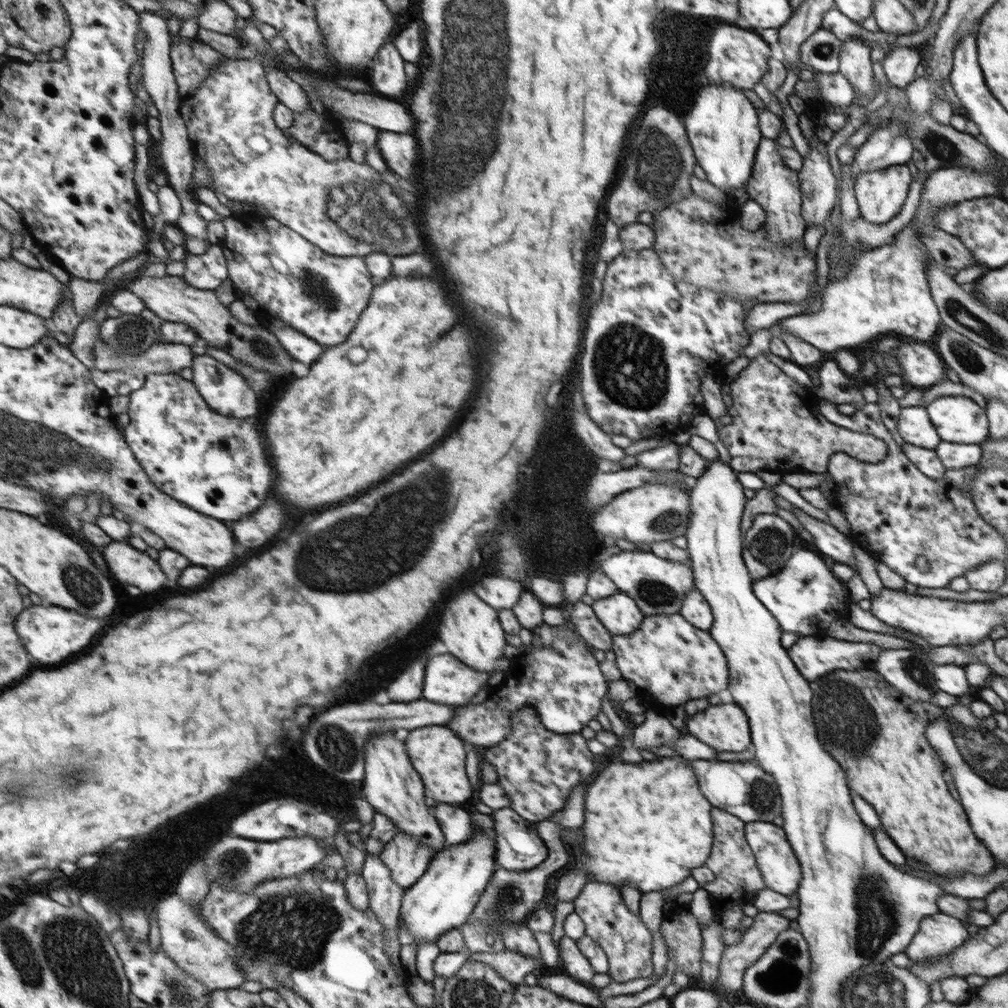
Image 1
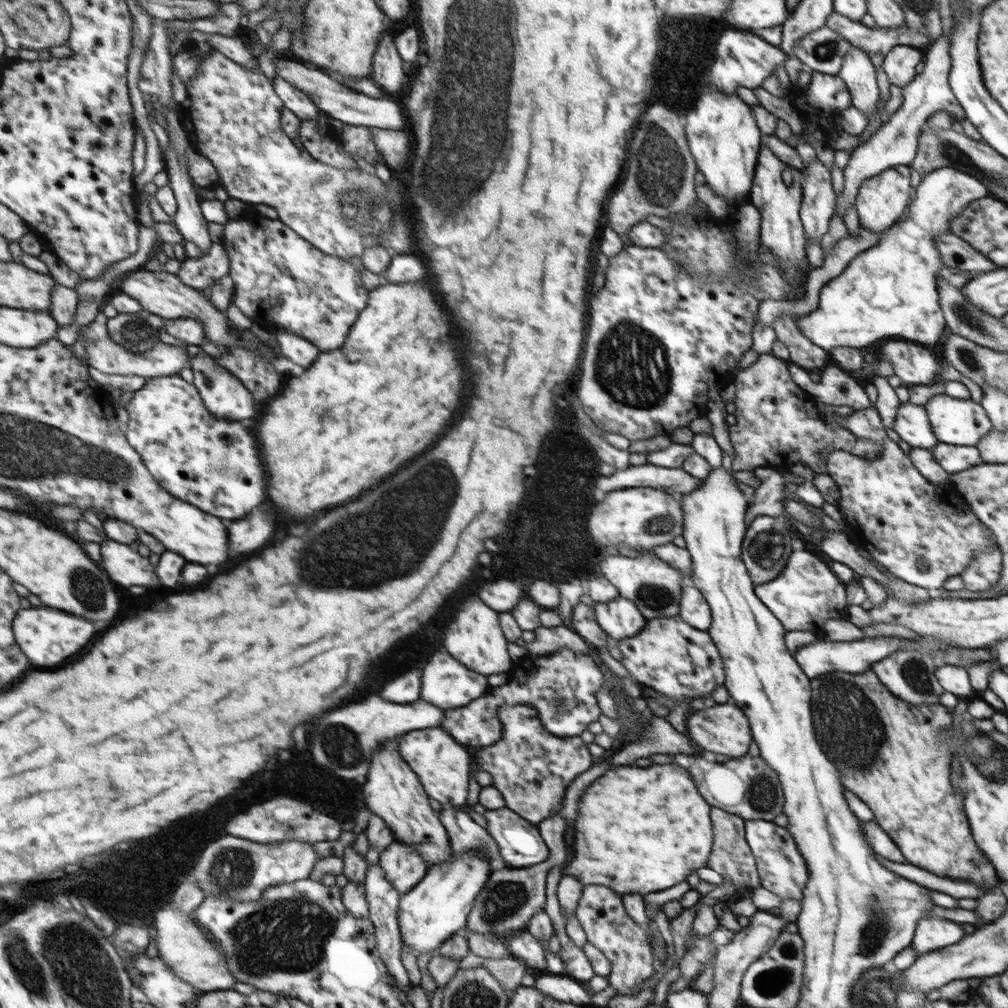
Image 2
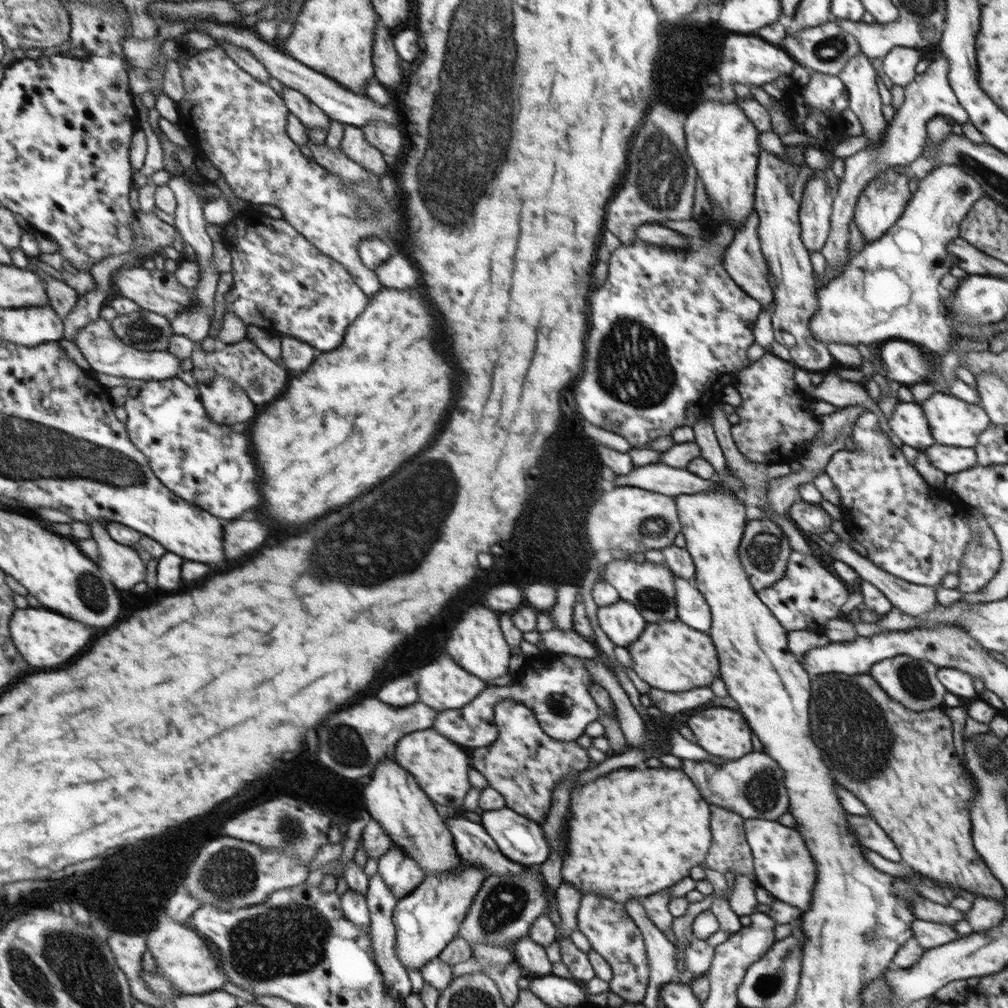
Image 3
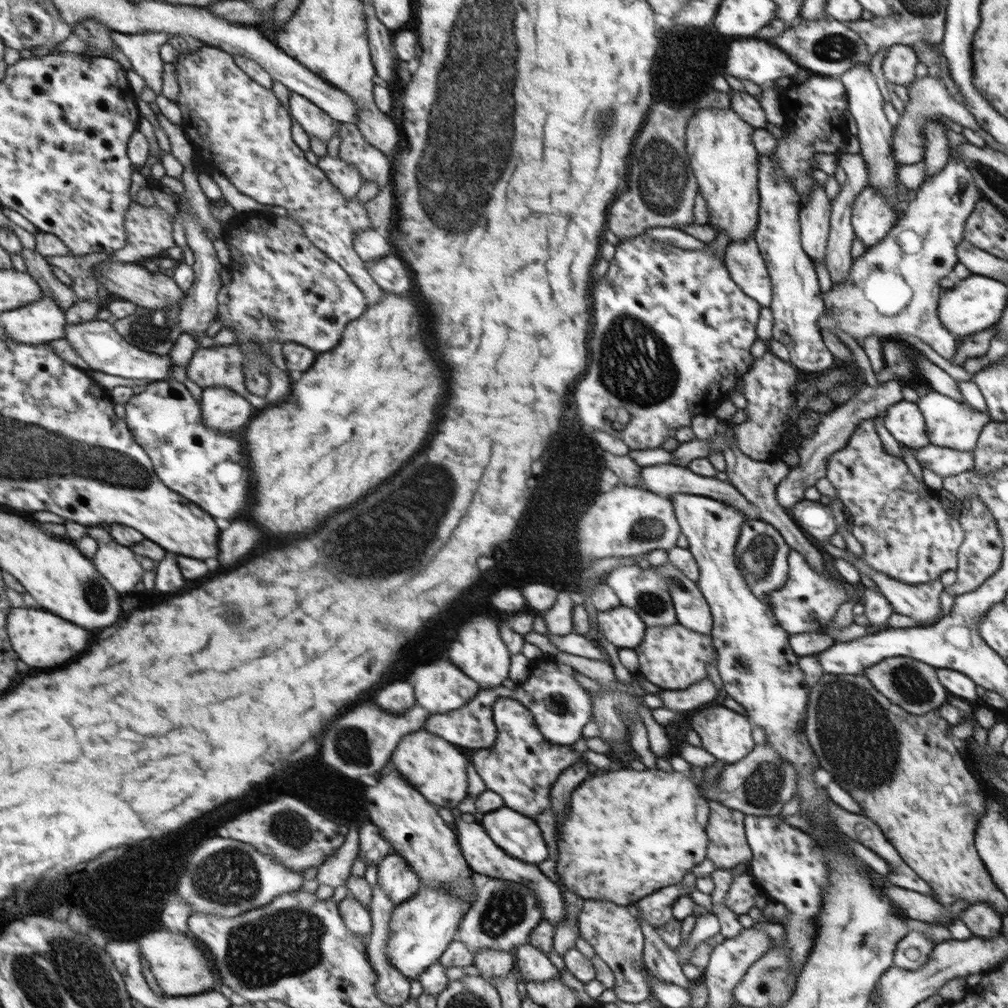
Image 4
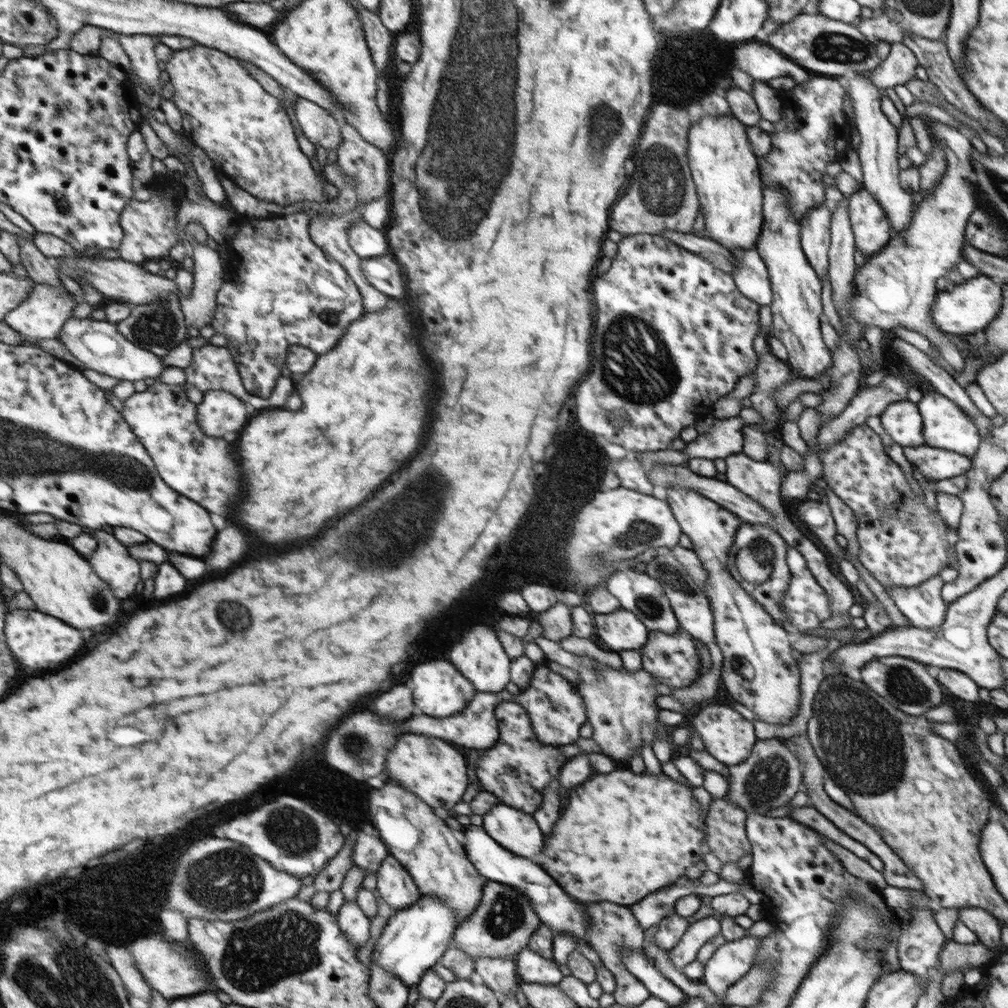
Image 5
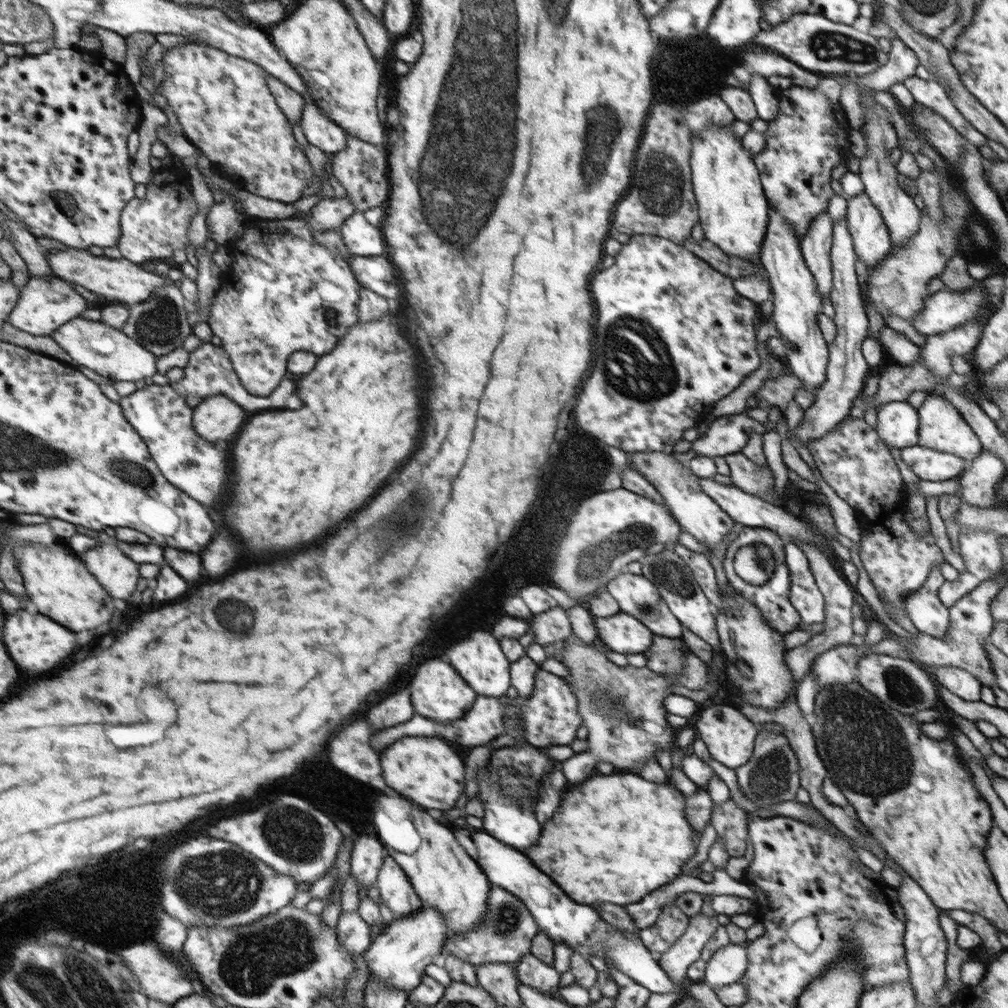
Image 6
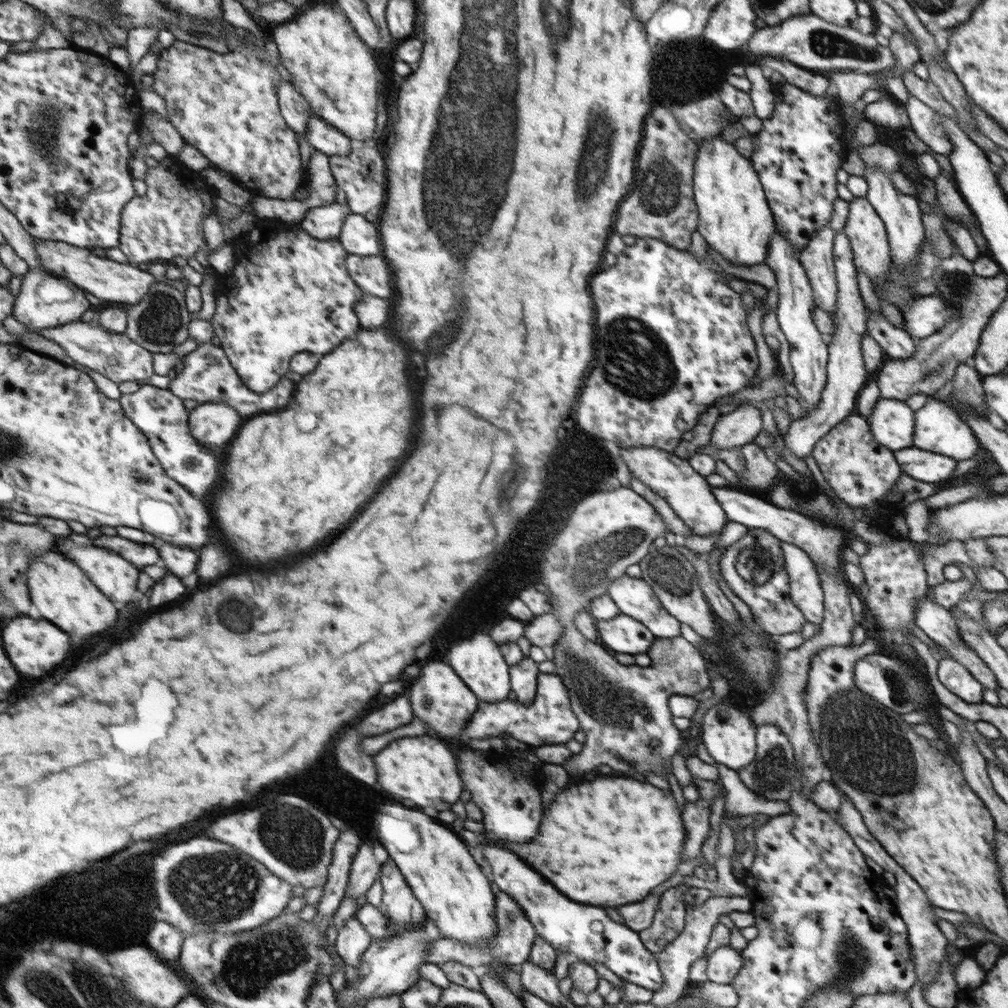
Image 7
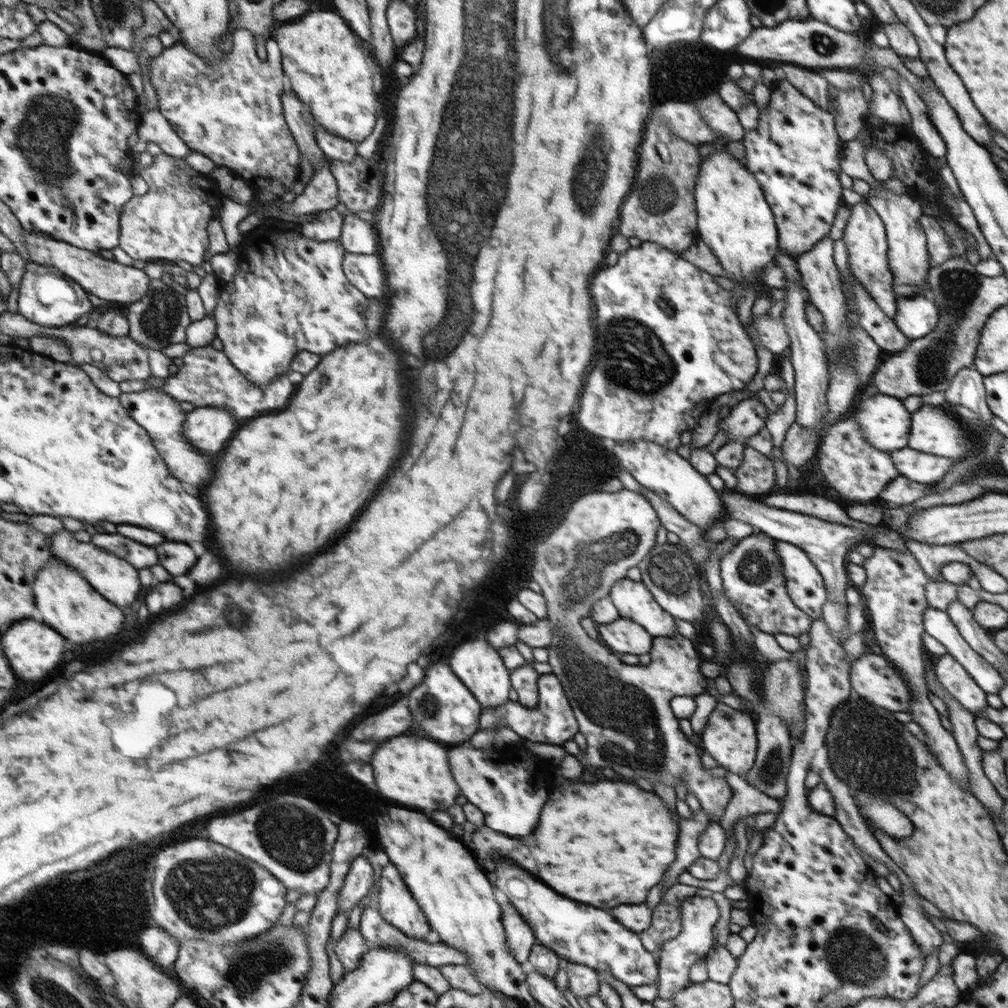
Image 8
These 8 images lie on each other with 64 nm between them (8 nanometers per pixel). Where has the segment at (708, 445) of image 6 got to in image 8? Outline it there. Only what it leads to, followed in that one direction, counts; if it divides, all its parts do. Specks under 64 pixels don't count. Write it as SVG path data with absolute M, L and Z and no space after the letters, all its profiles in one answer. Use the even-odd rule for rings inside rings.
M748 397L731 408L727 417L722 419L720 426L728 432L727 442L745 442L754 434L758 434L767 421L767 409L756 397Z

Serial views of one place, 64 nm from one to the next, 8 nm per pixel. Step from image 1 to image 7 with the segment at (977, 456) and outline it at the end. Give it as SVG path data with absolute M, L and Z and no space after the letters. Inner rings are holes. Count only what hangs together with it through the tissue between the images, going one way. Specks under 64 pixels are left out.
M915 446L895 451L895 455L899 459L899 467L904 470L904 475L928 483L946 482L958 464L955 458Z

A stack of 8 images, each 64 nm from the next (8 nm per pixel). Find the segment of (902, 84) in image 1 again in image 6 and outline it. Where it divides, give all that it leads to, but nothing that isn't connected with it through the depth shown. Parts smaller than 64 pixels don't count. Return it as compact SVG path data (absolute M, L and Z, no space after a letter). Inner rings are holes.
M898 38L891 40L891 43L888 63L880 66L874 72L848 78L848 85L842 86L839 101L852 129L859 129L865 121L865 116L860 110L860 91L870 89L870 91L888 92L894 84L903 83L906 78L915 74L916 66L919 64L916 54Z

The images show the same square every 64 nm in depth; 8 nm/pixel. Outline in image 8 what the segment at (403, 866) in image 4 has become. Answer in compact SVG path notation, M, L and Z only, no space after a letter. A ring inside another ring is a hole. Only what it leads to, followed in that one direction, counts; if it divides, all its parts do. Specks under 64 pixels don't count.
M391 862L382 870L380 890L376 906L386 922L410 938L429 940L432 928L427 915L407 887L399 869Z

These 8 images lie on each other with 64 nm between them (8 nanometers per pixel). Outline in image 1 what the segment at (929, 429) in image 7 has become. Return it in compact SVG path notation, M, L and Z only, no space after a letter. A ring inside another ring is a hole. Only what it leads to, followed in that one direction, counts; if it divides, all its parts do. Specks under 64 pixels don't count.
M940 396L925 408L942 442L980 445L990 436L990 418L986 409L969 397Z

